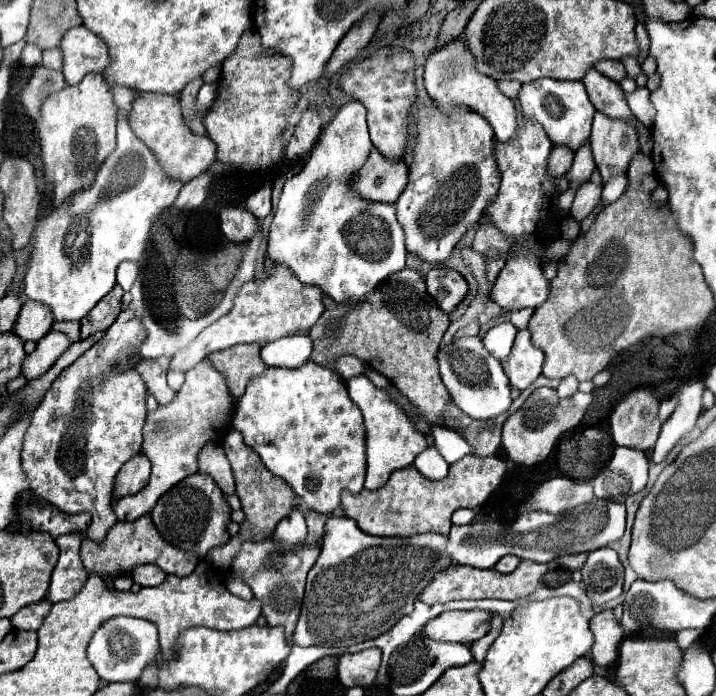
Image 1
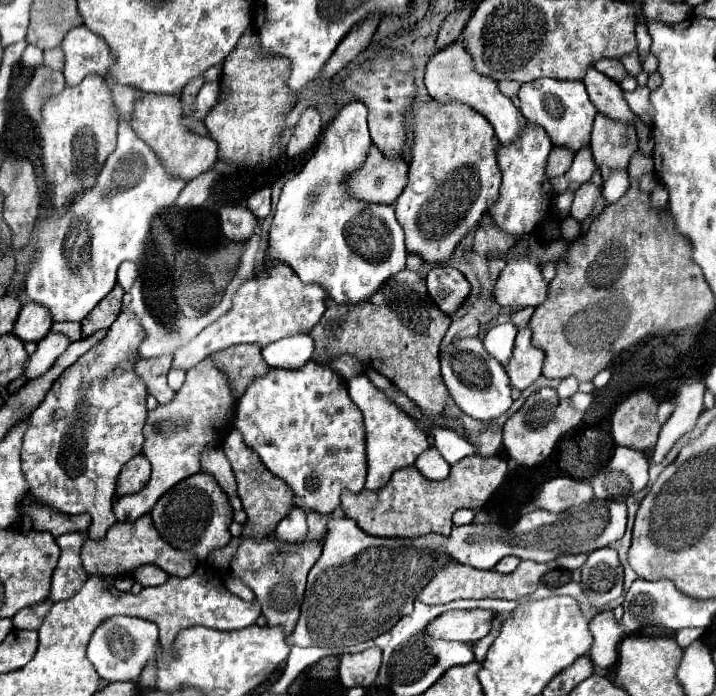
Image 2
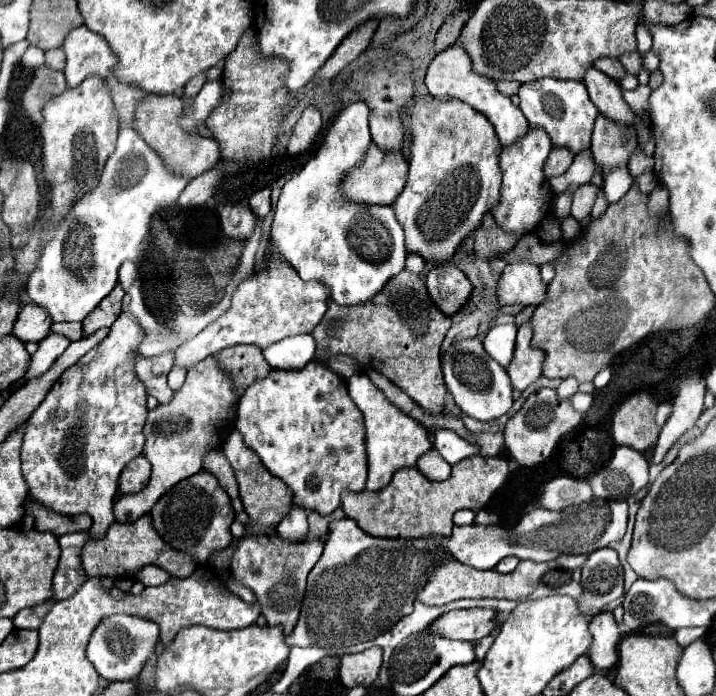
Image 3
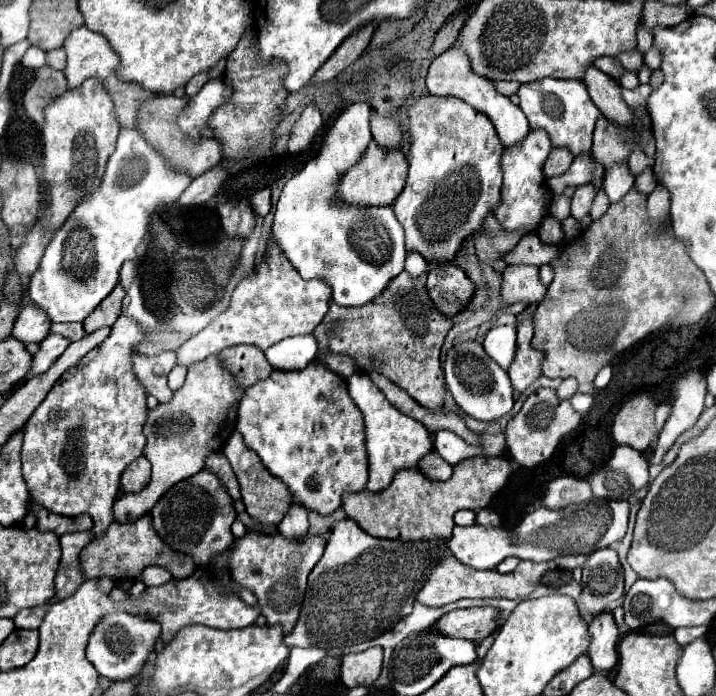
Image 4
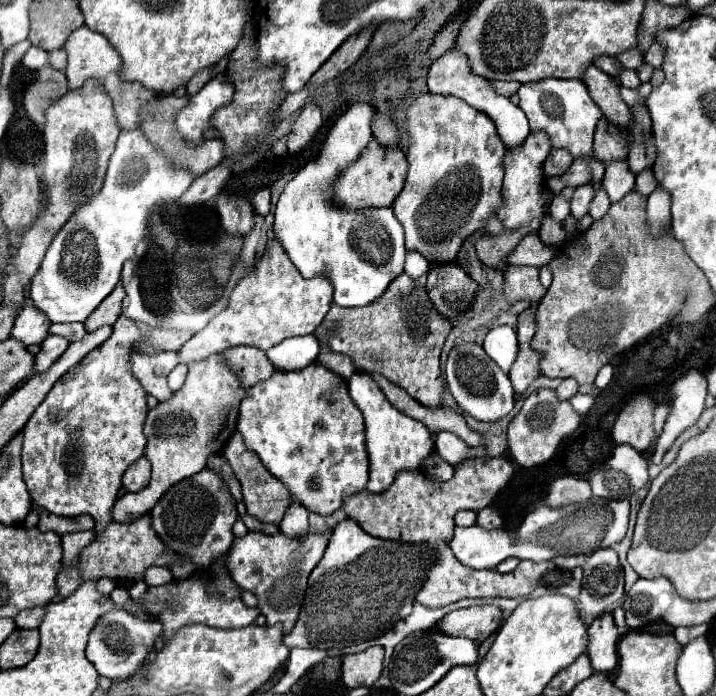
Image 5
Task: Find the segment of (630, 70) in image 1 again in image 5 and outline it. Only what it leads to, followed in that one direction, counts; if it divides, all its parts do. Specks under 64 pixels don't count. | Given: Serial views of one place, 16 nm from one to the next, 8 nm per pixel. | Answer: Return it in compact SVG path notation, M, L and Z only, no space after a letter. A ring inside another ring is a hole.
M632 49L626 52L619 54L617 60L620 60L620 63L623 68L637 71L640 66L643 64L643 54L637 50Z

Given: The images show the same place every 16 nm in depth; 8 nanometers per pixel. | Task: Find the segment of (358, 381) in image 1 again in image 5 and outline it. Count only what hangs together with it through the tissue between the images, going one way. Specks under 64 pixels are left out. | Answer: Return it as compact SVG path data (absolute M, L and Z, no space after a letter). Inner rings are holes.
M354 372L348 380L348 390L366 420L366 448L370 463L366 489L371 493L381 493L390 487L400 472L422 470L424 460L434 454L434 436L430 430L422 422L396 410L368 372Z

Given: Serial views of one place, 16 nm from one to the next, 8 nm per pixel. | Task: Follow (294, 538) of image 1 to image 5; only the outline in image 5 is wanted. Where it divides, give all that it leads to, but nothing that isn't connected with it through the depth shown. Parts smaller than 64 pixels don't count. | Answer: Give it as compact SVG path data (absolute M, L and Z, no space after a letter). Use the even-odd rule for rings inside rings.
M292 502L284 520L280 522L280 530L292 538L304 536L308 532L308 510L300 502Z

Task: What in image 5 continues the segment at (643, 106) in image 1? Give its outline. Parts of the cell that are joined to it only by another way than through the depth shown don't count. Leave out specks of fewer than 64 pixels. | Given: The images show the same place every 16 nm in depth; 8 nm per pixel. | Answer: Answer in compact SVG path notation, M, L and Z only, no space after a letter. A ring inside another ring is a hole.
M650 82L643 83L636 89L628 89L620 85L620 94L626 104L629 107L633 107L636 104L645 104L652 89L653 87Z

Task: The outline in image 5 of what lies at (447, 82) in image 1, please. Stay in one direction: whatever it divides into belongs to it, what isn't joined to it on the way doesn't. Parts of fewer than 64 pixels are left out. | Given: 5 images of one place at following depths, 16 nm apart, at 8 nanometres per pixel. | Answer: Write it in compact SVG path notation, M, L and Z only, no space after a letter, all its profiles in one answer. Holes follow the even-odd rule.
M450 50L446 52L444 56L440 56L428 70L428 90L434 92L434 94L452 94L452 96L458 96L462 100L466 100L472 108L480 110L480 112L486 112L496 128L498 128L498 134L500 138L506 142L508 148L514 148L514 146L520 146L526 136L530 134L530 126L528 126L528 118L524 116L524 112L514 106L514 102L510 98L504 98L504 96L498 96L496 92L492 92L492 84L486 82L484 78L478 78L472 74L470 70L470 64L468 64L468 58L464 54L460 54L460 50Z

